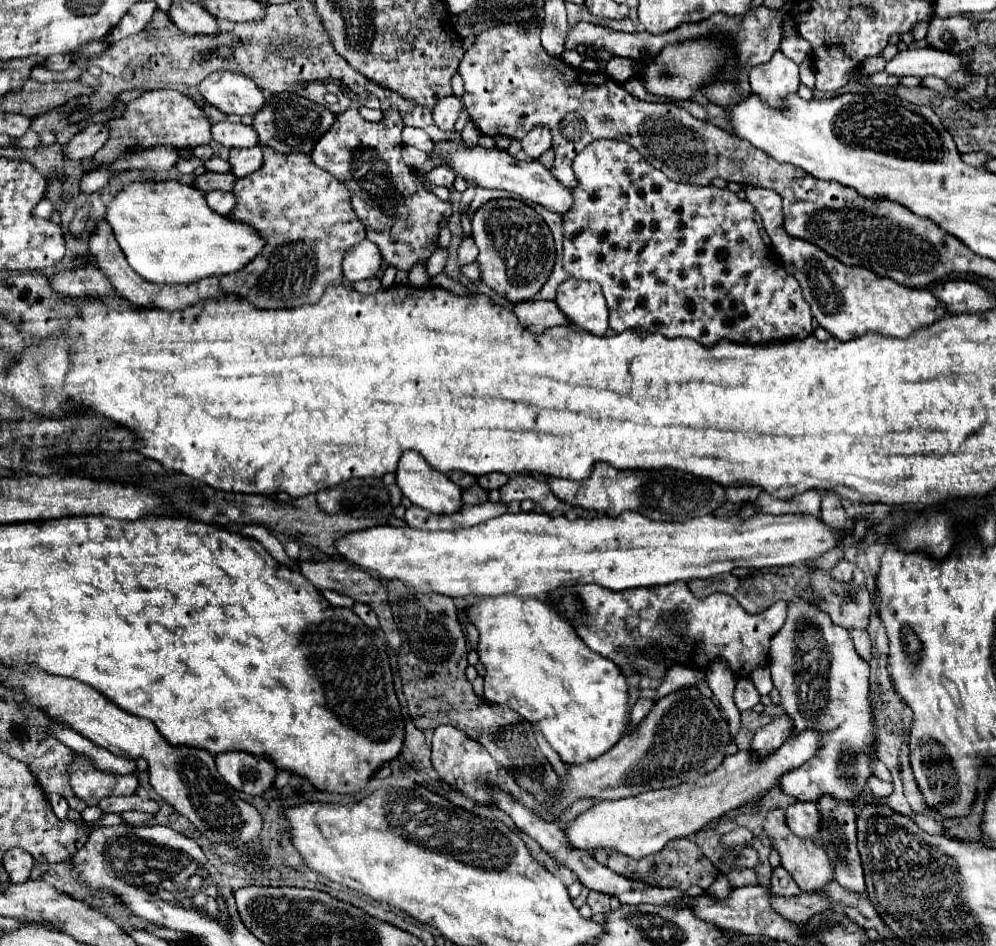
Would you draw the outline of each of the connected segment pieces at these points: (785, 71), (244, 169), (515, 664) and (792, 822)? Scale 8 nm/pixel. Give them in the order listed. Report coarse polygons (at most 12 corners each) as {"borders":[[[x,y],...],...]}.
{"borders":[[[781,51],[751,69],[751,89],[785,109],[797,93],[799,67]],[[261,145],[231,149],[231,175],[247,177],[263,165]],[[487,597],[485,699],[567,765],[633,729],[621,669],[535,597]],[[793,803],[787,825],[797,837],[817,841],[817,803]]]}

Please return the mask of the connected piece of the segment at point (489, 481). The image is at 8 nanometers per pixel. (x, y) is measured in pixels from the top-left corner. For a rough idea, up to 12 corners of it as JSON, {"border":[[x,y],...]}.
{"border":[[489,473],[479,477],[483,489],[501,489],[507,483],[505,473]]}

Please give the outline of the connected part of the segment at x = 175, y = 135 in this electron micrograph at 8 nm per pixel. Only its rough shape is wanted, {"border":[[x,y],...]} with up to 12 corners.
{"border":[[151,89],[109,121],[93,159],[209,143],[207,115],[183,93]]}

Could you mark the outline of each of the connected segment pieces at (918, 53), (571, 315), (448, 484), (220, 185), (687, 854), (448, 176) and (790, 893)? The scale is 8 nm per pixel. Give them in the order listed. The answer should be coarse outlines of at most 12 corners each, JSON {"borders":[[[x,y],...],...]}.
{"borders":[[[933,47],[901,51],[885,71],[899,77],[937,75],[965,69],[967,53]],[[567,279],[555,301],[575,327],[609,329],[597,283]],[[417,451],[395,477],[413,505],[433,513],[461,507],[461,489]],[[201,173],[193,187],[209,193],[215,189],[231,191],[235,177],[229,173]],[[689,839],[643,859],[609,853],[609,869],[647,885],[709,889],[715,865]],[[449,165],[433,169],[419,179],[427,179],[435,185],[451,187],[455,181]],[[785,867],[771,873],[771,893],[797,897],[801,889]]]}

